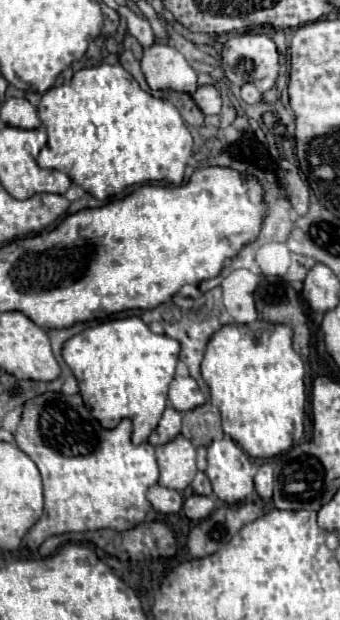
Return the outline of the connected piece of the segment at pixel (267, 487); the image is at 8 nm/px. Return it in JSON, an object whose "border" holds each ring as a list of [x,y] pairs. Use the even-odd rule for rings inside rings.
{"border":[[[267,462],[257,468],[255,490],[263,500],[271,500],[271,496],[273,496],[273,468]]]}

